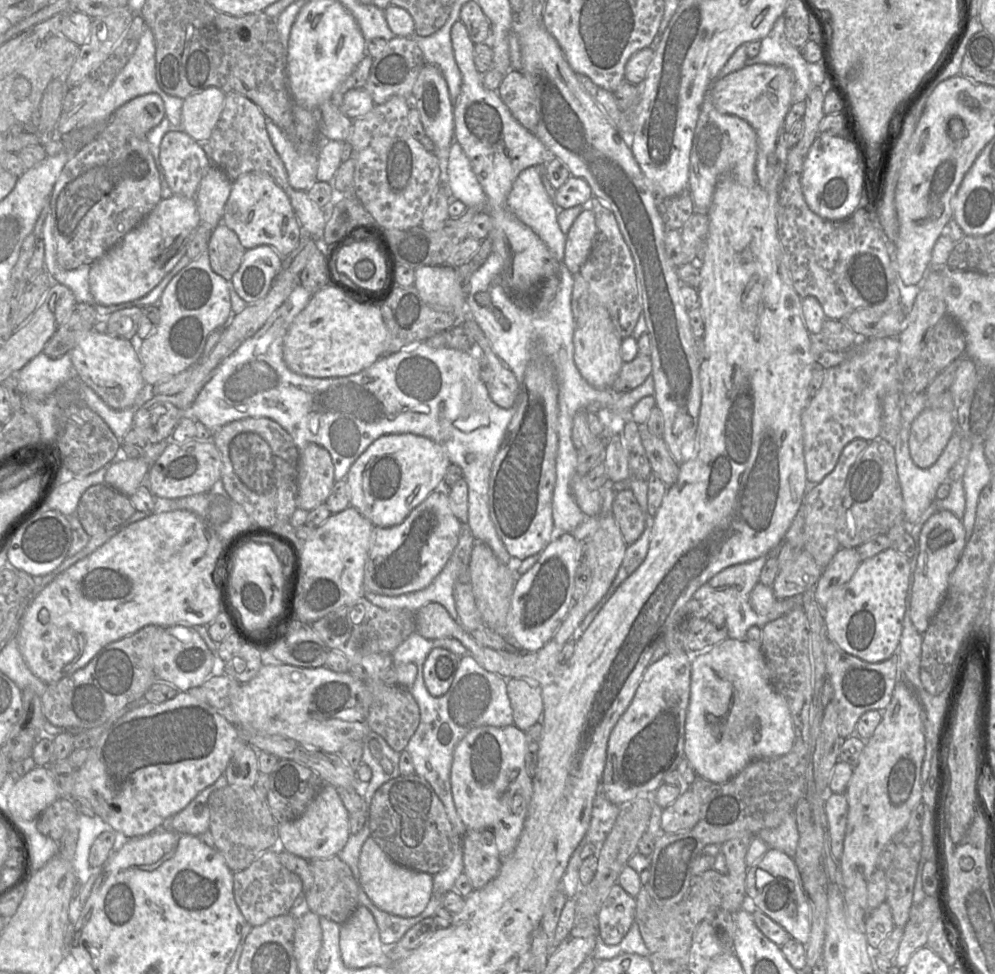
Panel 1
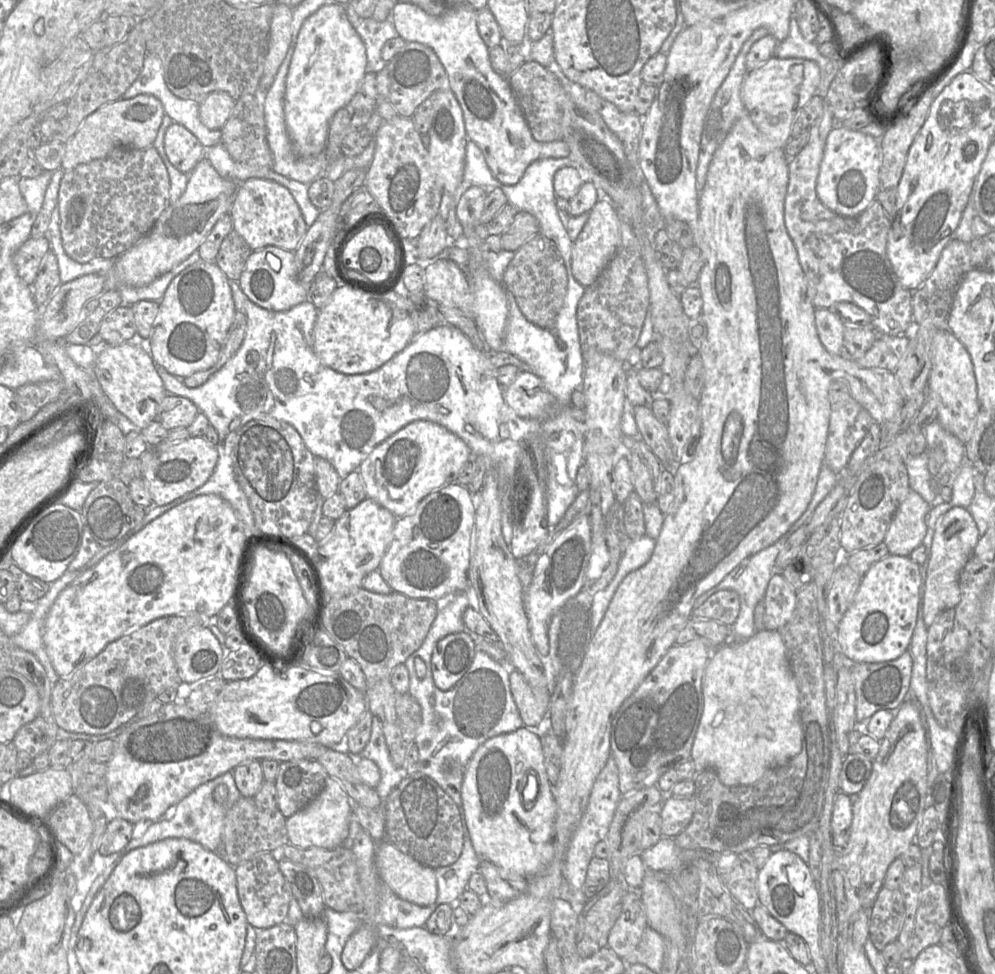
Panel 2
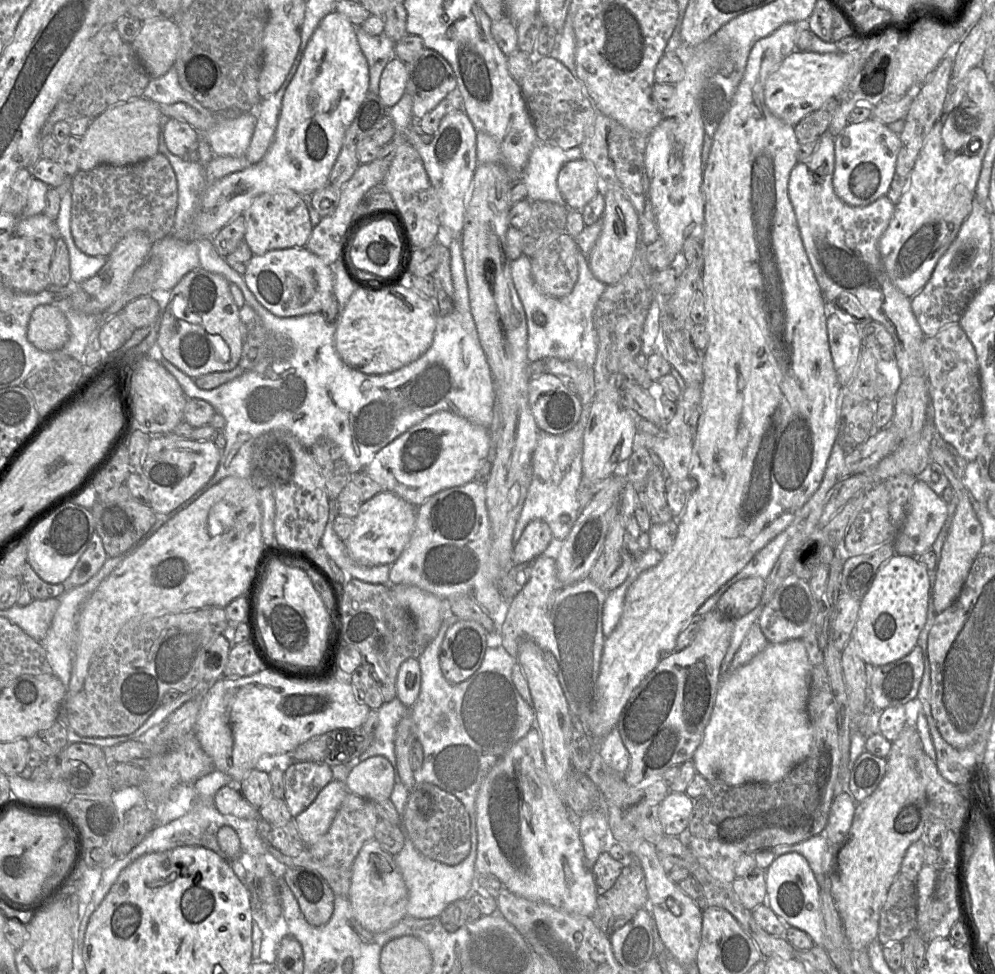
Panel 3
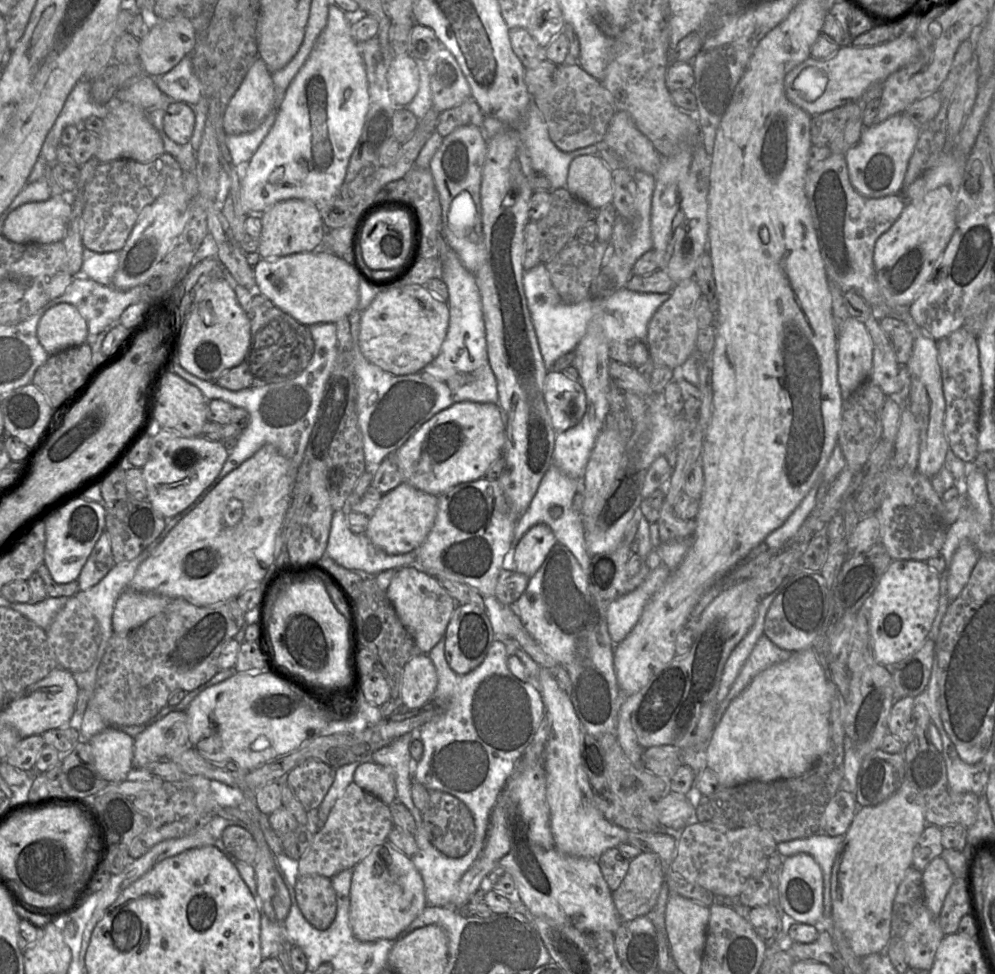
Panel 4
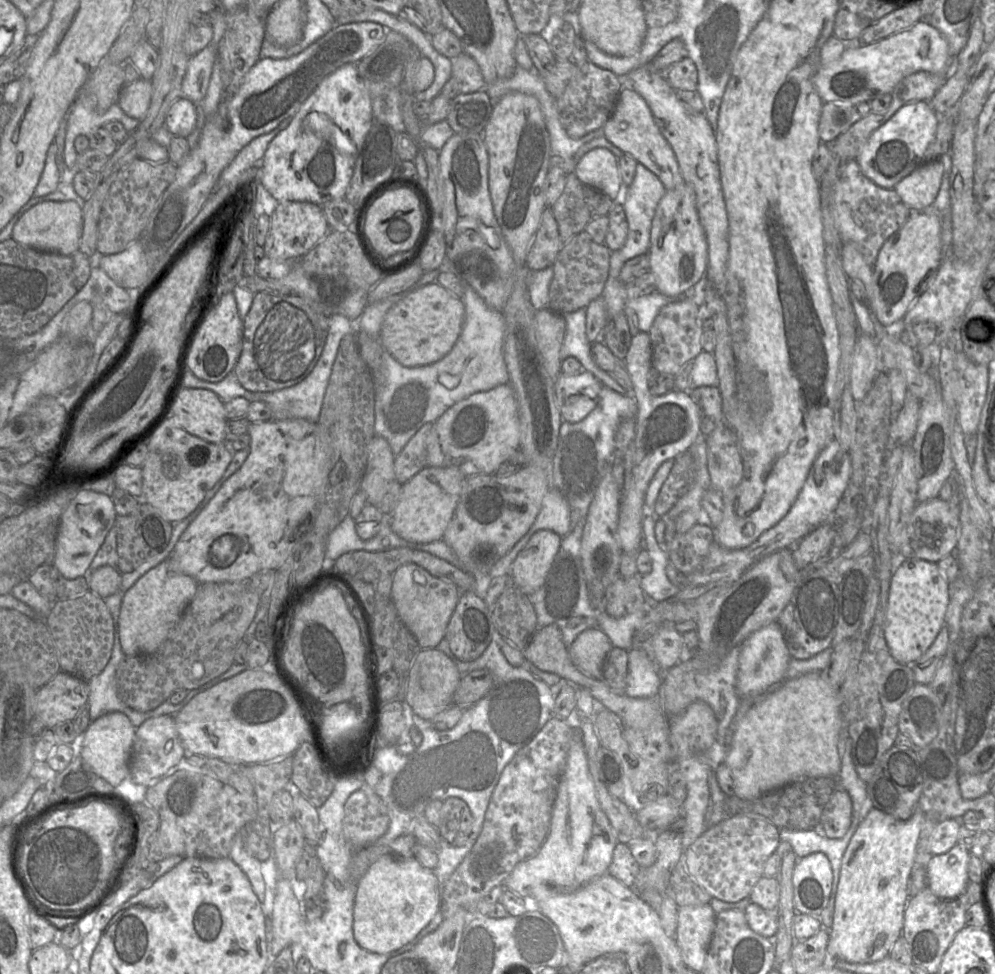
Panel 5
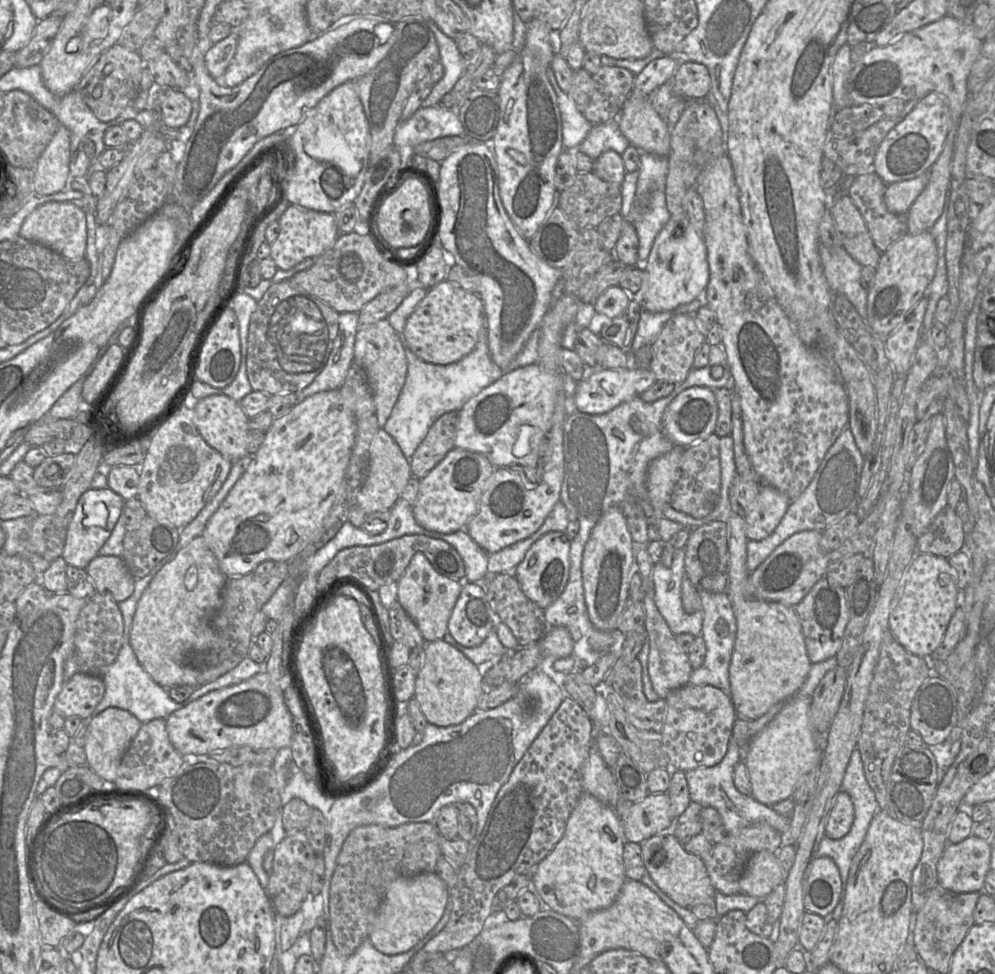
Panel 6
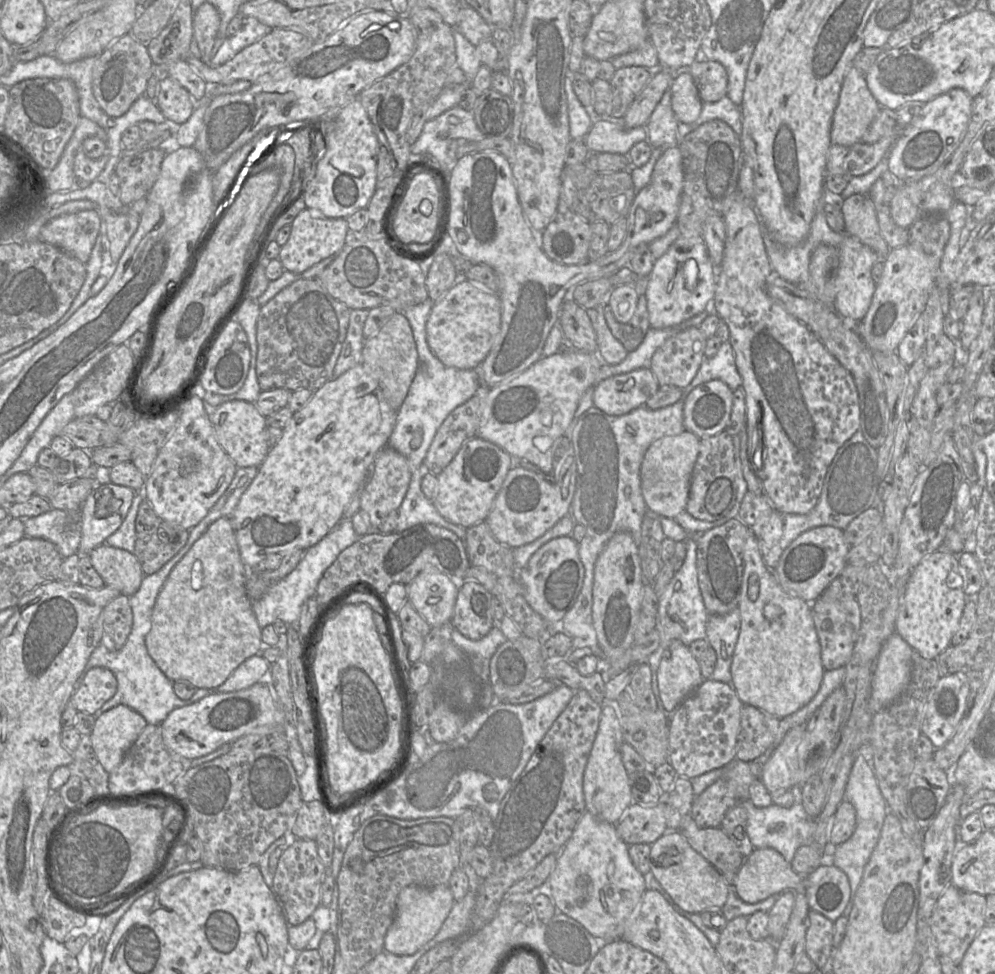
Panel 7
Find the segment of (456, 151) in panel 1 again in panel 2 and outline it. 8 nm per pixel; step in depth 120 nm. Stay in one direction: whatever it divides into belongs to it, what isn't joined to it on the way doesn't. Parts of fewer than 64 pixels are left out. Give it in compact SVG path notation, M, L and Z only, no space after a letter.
M468 141L463 182L456 194L453 195L455 198L455 206L461 195L471 186L480 186L490 191L503 185L493 176L481 149L476 143Z

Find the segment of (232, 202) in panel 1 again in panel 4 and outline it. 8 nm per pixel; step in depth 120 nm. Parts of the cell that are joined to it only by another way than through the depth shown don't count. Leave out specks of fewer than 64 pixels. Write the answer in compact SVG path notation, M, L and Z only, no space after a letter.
M287 199L277 202L261 213L262 230L258 253L272 259L293 253L319 249L326 234L326 226L315 203L303 199Z

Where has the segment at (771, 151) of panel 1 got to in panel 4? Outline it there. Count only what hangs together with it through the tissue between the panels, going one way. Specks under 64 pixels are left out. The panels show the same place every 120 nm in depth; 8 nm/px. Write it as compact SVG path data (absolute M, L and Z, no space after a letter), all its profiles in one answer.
M900 35L893 40L869 47L846 45L840 47L830 58L817 59L810 56L789 71L784 79L785 94L794 105L811 116L816 115L850 101L856 101L871 84L883 83L893 72L912 61L917 54L917 41L910 35Z

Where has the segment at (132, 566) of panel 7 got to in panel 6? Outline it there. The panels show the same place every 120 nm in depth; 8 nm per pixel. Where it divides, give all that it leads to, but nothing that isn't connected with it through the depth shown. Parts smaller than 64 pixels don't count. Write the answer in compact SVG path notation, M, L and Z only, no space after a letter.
M97 555L86 572L96 592L111 597L117 603L128 599L134 592L136 578L122 557Z

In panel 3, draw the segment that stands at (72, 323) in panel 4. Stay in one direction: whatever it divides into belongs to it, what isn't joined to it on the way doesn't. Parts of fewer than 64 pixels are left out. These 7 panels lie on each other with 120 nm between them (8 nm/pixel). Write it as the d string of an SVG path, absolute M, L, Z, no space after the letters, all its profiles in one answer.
M44 304L36 308L28 323L27 338L39 350L61 350L69 338L66 316L53 304Z

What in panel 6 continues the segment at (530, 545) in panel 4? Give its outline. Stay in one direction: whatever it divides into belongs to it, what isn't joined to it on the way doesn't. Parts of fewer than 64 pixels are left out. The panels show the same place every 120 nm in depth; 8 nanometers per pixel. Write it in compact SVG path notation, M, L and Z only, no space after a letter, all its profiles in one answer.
M549 532L530 547L513 572L507 572L516 577L524 594L542 609L550 606L561 595L568 583L570 541L565 532Z

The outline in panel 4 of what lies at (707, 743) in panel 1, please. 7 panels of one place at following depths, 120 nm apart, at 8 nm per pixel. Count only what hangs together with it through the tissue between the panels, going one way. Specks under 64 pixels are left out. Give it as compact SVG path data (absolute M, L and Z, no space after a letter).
M813 648L793 652L788 659L773 664L755 676L741 694L729 703L721 719L715 725L710 742L705 750L707 767L715 773L722 787L733 787L750 781L774 782L801 776L808 771L828 749L830 733L829 716L835 695L837 695L837 688L826 675Z

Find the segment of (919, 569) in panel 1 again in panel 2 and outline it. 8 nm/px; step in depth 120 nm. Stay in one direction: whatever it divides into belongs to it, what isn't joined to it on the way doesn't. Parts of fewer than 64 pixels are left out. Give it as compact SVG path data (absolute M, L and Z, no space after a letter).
M953 507L938 521L928 557L923 600L923 618L927 628L943 611L955 607L961 600L959 577L979 541L977 525L967 508Z

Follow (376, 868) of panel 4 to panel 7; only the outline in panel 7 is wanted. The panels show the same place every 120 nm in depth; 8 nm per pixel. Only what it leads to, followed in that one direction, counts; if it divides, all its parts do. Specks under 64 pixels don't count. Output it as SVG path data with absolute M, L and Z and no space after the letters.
M410 885L398 894L393 922L384 938L384 949L394 955L412 955L439 931L455 903L448 885L422 887Z

